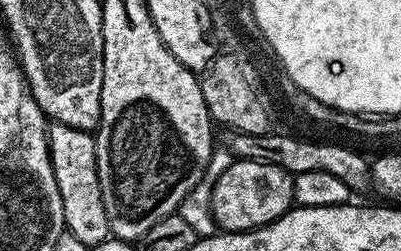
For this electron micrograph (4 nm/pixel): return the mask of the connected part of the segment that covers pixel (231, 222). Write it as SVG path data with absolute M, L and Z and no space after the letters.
M234 158L227 170L213 180L213 221L222 232L252 231L283 217L293 206L293 175L279 165Z

